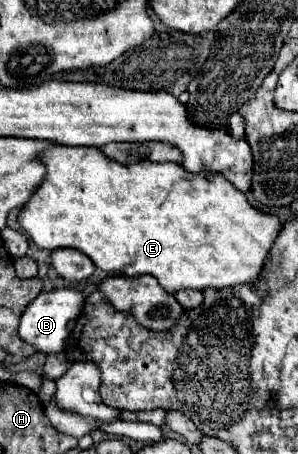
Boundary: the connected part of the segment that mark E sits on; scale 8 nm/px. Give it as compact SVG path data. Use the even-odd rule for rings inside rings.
M50 146L46 150L42 150L38 154L40 162L46 166L46 176L42 180L42 184L38 186L38 190L34 192L34 196L30 196L30 202L26 202L18 214L18 224L30 234L32 242L38 248L44 250L56 250L56 248L76 248L80 252L84 252L88 258L92 258L92 262L104 270L104 272L116 272L116 274L124 274L124 276L140 276L140 274L152 274L156 276L156 280L162 284L162 288L170 294L178 292L178 290L206 290L206 288L228 288L228 286L236 286L236 284L254 284L262 272L264 260L272 248L272 242L276 240L282 224L274 214L264 214L256 208L252 208L246 200L246 196L234 188L224 176L200 176L200 174L190 174L186 172L180 164L176 162L138 162L138 164L114 164L112 160L108 160L108 156L102 156L102 150L98 148L74 148L74 146Z

